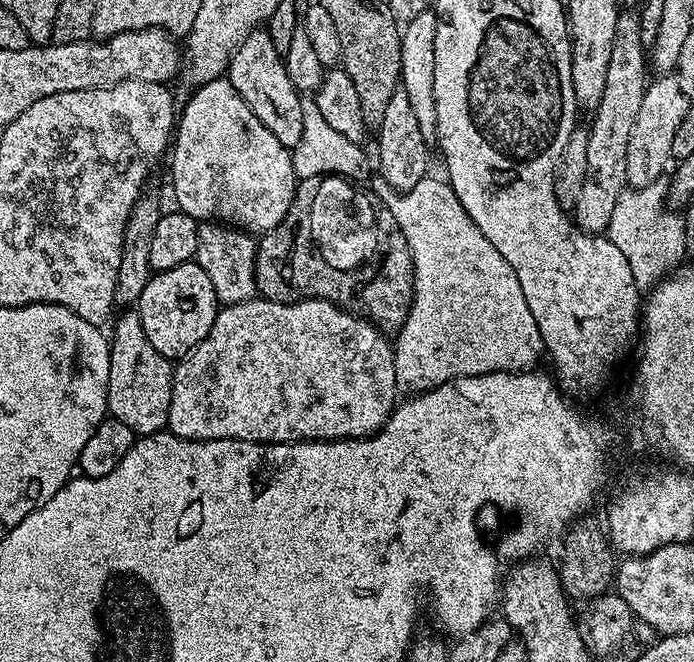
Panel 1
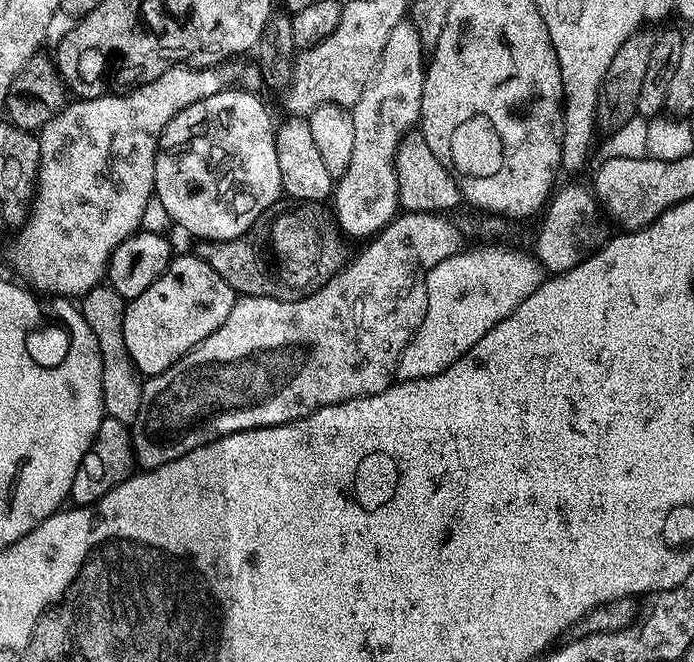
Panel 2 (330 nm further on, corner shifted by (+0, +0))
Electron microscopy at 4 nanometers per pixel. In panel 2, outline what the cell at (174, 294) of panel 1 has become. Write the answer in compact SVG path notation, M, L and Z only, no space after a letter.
M195 254L177 255L168 263L168 269L160 275L151 286L142 290L138 298L127 301L122 322L122 334L126 338L126 350L130 350L130 358L140 371L141 377L157 376L165 372L174 362L178 362L192 348L197 348L203 340L210 338L222 322L226 322L226 314L236 304L237 293L206 262L202 262Z

